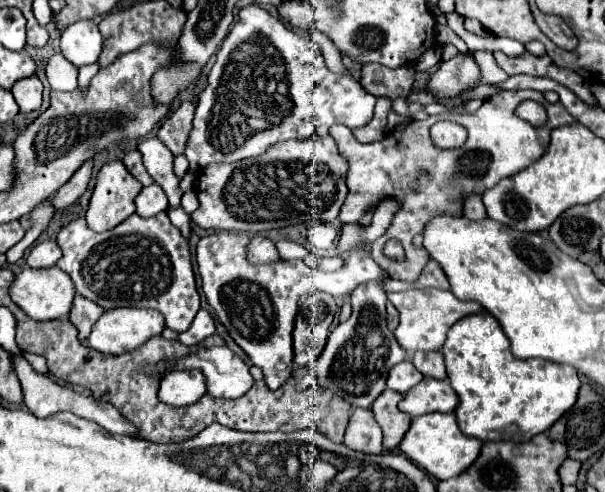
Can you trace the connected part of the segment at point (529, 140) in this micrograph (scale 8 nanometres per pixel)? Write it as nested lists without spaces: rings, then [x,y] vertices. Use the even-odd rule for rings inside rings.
[[[524,89],[524,91],[500,91],[498,95],[490,97],[484,101],[484,105],[470,115],[458,115],[458,123],[466,127],[468,139],[460,149],[440,149],[432,145],[430,139],[430,127],[436,121],[456,121],[456,115],[452,113],[442,113],[442,115],[430,115],[426,121],[412,121],[406,131],[398,133],[392,131],[388,137],[376,143],[358,143],[352,135],[352,131],[344,125],[332,127],[330,135],[336,139],[340,155],[348,163],[348,197],[342,205],[342,211],[338,215],[338,221],[344,223],[358,223],[358,219],[364,215],[364,209],[370,205],[380,203],[386,197],[394,197],[402,203],[400,211],[396,213],[390,229],[374,243],[372,249],[372,259],[386,269],[394,279],[404,279],[404,281],[416,281],[420,271],[424,269],[426,261],[430,259],[426,249],[416,249],[412,245],[412,237],[422,233],[426,223],[434,215],[462,215],[462,201],[464,195],[472,193],[484,193],[486,189],[494,187],[500,179],[510,177],[534,161],[538,161],[550,139],[550,131],[562,125],[572,125],[576,119],[566,111],[566,107],[558,103],[548,103],[540,91]],[[534,99],[542,105],[546,105],[548,111],[548,123],[544,127],[532,127],[530,123],[522,121],[520,117],[514,115],[514,109],[526,101]],[[396,239],[402,243],[406,251],[406,261],[396,263],[390,261],[384,255],[384,245],[386,241]]]

